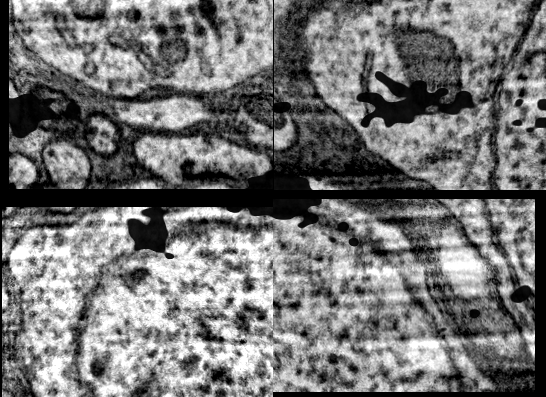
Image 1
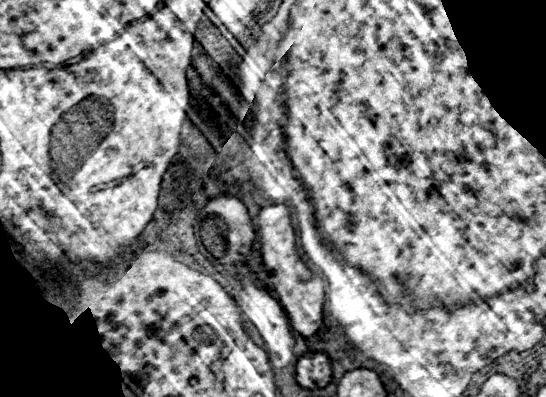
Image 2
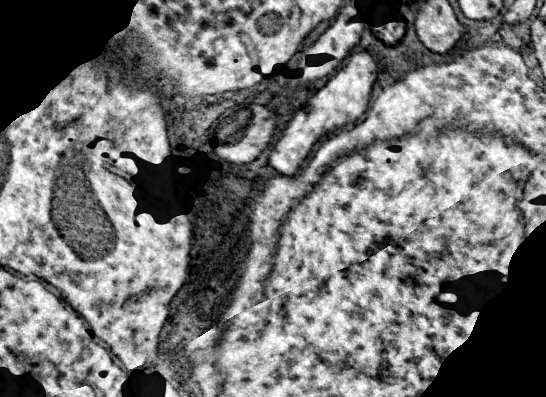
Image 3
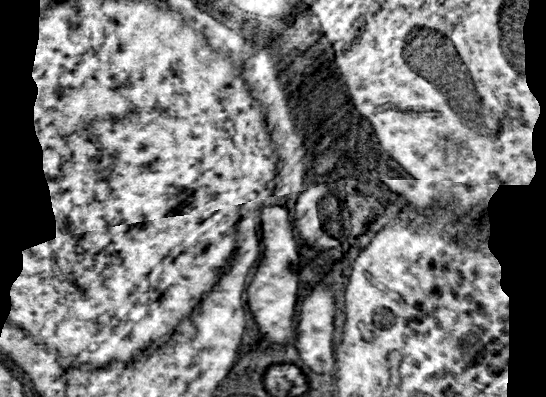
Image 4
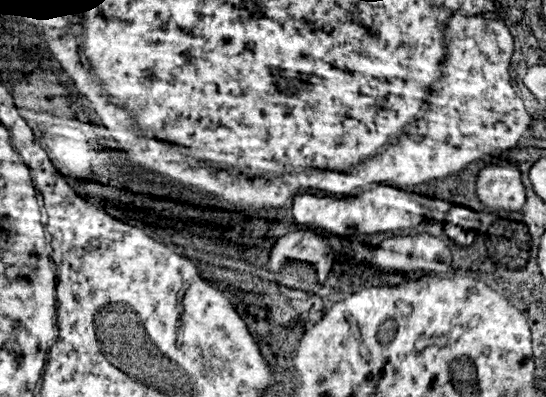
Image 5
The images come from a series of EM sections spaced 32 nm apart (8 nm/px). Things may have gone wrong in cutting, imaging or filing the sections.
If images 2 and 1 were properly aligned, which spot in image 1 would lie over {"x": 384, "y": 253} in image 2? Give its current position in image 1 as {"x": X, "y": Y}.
{"x": 167, "y": 270}

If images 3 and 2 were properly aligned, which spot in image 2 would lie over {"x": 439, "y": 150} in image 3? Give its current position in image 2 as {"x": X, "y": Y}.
{"x": 412, "y": 270}

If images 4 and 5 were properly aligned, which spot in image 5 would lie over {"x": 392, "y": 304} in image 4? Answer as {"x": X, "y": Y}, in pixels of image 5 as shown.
{"x": 372, "y": 345}

